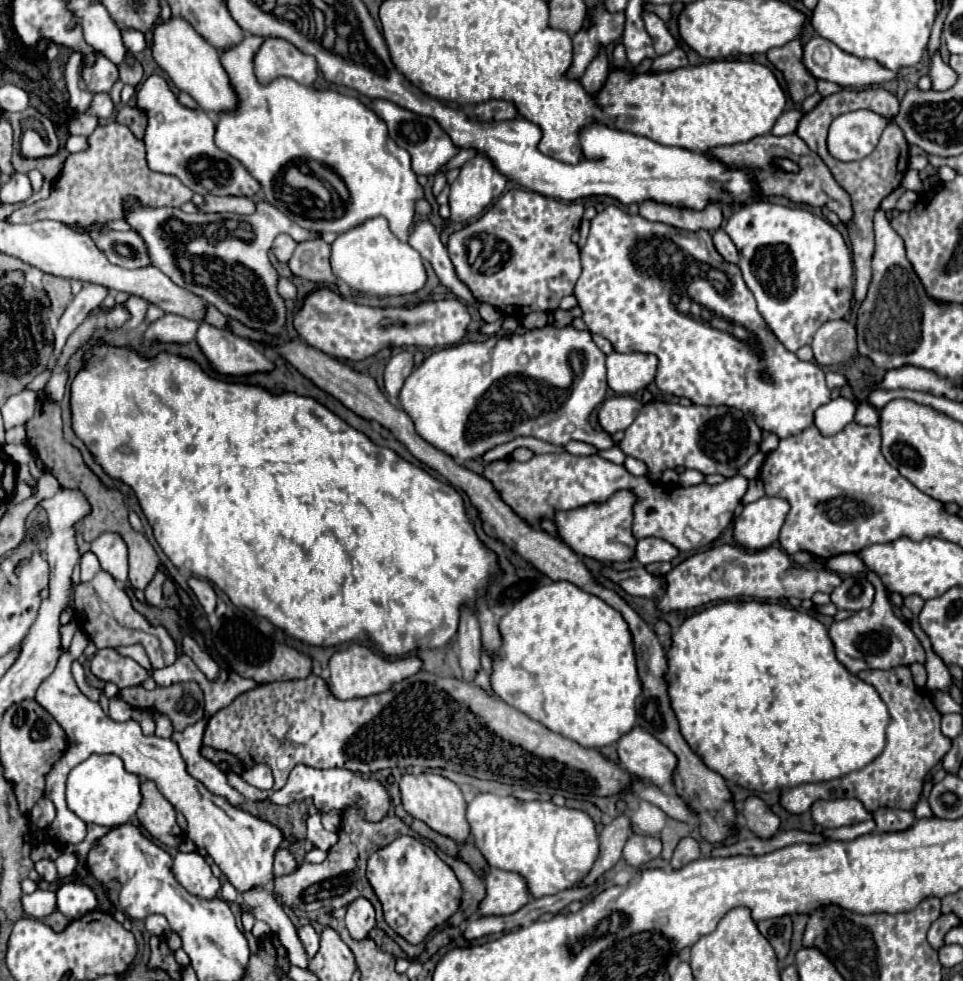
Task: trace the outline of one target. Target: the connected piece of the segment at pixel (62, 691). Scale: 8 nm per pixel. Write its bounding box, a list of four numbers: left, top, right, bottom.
[36,631,282,895]

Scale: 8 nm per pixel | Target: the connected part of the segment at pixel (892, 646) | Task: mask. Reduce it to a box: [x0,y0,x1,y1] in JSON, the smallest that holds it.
[828,553,926,675]

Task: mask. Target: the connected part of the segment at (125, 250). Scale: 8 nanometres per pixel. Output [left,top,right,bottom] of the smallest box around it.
[94,231,150,269]

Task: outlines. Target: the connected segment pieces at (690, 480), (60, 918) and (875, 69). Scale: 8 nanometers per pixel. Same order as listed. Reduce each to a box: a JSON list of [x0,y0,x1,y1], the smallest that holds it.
[[680,469,704,487],[42,909,69,932],[804,37,898,89]]

